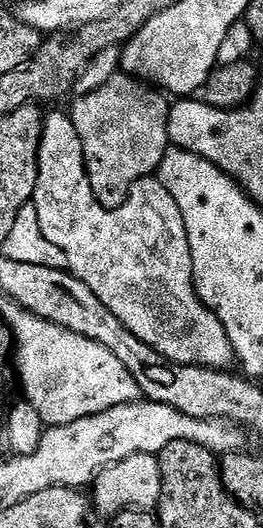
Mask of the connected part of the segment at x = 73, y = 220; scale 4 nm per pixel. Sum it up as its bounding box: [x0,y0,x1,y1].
[32,113,235,371]

